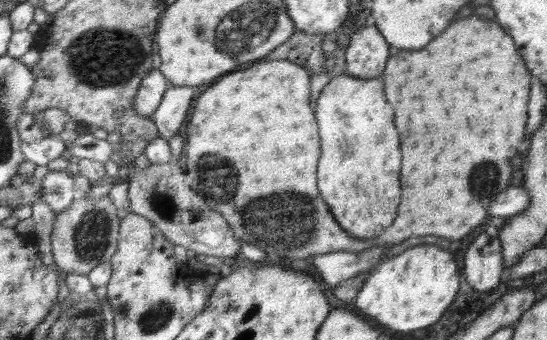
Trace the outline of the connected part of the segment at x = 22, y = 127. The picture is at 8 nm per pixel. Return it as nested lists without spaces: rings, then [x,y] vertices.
[[[25,114],[24,118],[19,120],[19,133],[24,140],[25,157],[41,166],[60,158],[66,149],[60,136],[51,134],[45,137],[42,129],[43,126],[37,124],[33,114]]]

